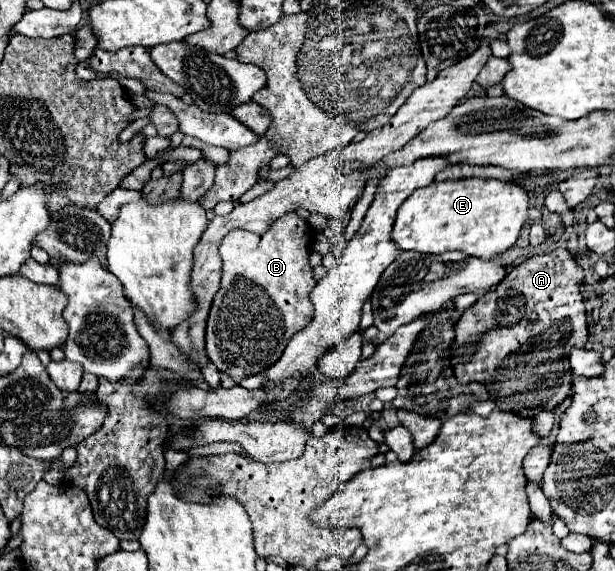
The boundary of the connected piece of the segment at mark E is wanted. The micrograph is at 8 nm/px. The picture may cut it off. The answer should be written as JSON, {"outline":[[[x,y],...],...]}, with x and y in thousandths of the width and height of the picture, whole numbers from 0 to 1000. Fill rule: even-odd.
{"outline":[[[743,313],[743,317],[704,317],[698,327],[678,331],[662,352],[649,363],[642,398],[636,419],[655,440],[678,440],[678,443],[724,443],[724,440],[753,440],[759,447],[779,454],[798,454],[818,447],[831,429],[837,429],[850,391],[857,387],[857,363],[860,363],[860,338],[850,324],[834,317],[811,317],[811,313]]]}

